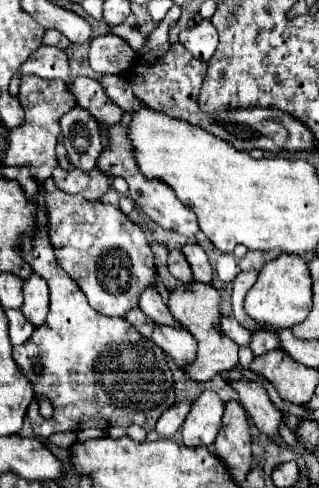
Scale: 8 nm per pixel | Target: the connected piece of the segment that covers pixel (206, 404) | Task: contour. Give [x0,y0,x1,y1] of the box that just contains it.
[183,391,225,447]

